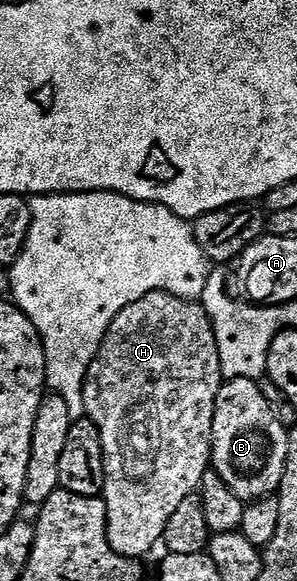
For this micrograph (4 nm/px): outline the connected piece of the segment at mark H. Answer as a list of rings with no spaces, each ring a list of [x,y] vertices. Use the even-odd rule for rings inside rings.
[[[156,290],[143,300],[135,300],[107,328],[107,336],[95,356],[95,360],[89,366],[83,388],[83,400],[85,401],[85,414],[98,426],[99,436],[102,440],[102,452],[105,457],[105,486],[103,497],[107,508],[107,536],[111,548],[119,552],[119,556],[134,560],[144,559],[144,554],[153,550],[153,545],[160,543],[165,537],[167,520],[175,513],[175,508],[183,504],[183,500],[194,497],[200,491],[203,476],[211,468],[211,455],[213,452],[213,417],[215,416],[215,404],[221,391],[223,379],[221,377],[221,361],[219,360],[219,348],[215,340],[215,332],[211,320],[207,316],[205,307],[200,301],[180,298],[169,294],[166,290]]]

